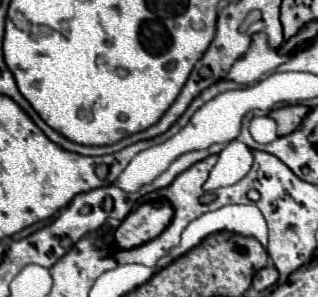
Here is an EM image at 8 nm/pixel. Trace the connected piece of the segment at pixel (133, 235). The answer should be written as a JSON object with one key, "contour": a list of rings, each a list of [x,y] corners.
{"contour":[[[168,201],[164,203],[144,203],[134,209],[120,227],[112,233],[114,249],[134,249],[142,243],[158,237],[172,219],[172,207]]]}

